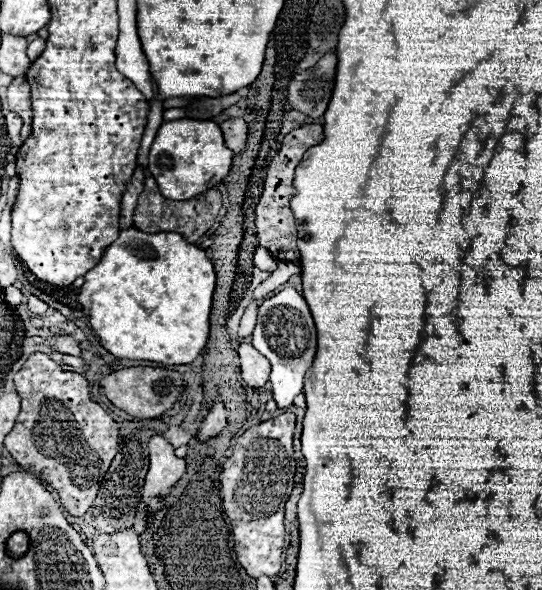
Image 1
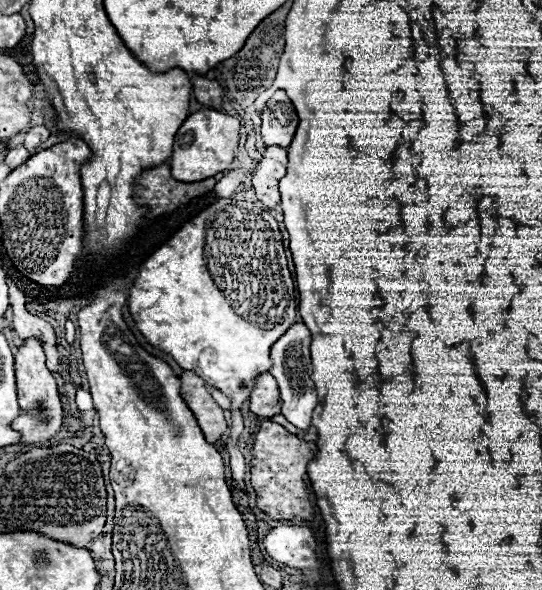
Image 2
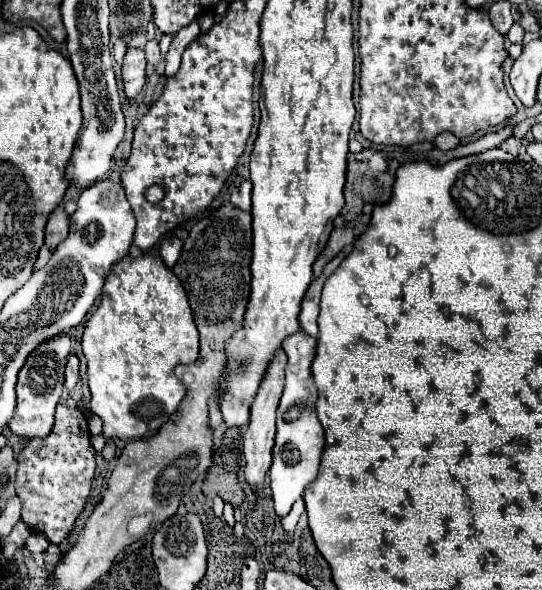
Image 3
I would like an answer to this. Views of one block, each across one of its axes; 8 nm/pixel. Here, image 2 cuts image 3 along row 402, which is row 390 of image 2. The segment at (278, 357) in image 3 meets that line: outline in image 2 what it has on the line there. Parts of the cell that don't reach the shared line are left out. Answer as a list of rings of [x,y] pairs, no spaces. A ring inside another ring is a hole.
[[[268,372],[258,374],[254,390],[250,394],[250,412],[262,418],[272,418],[274,414],[280,414],[280,408],[282,402],[276,380]]]

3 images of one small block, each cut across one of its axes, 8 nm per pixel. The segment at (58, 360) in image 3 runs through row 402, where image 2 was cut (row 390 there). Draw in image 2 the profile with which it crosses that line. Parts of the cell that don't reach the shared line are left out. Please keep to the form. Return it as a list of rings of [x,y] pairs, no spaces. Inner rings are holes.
[[[34,338],[24,340],[24,346],[20,346],[14,356],[14,366],[16,366],[20,414],[12,422],[12,430],[20,432],[22,444],[38,444],[38,442],[52,440],[62,428],[62,406],[60,406],[56,380],[44,364],[44,350],[40,346],[40,340]]]

